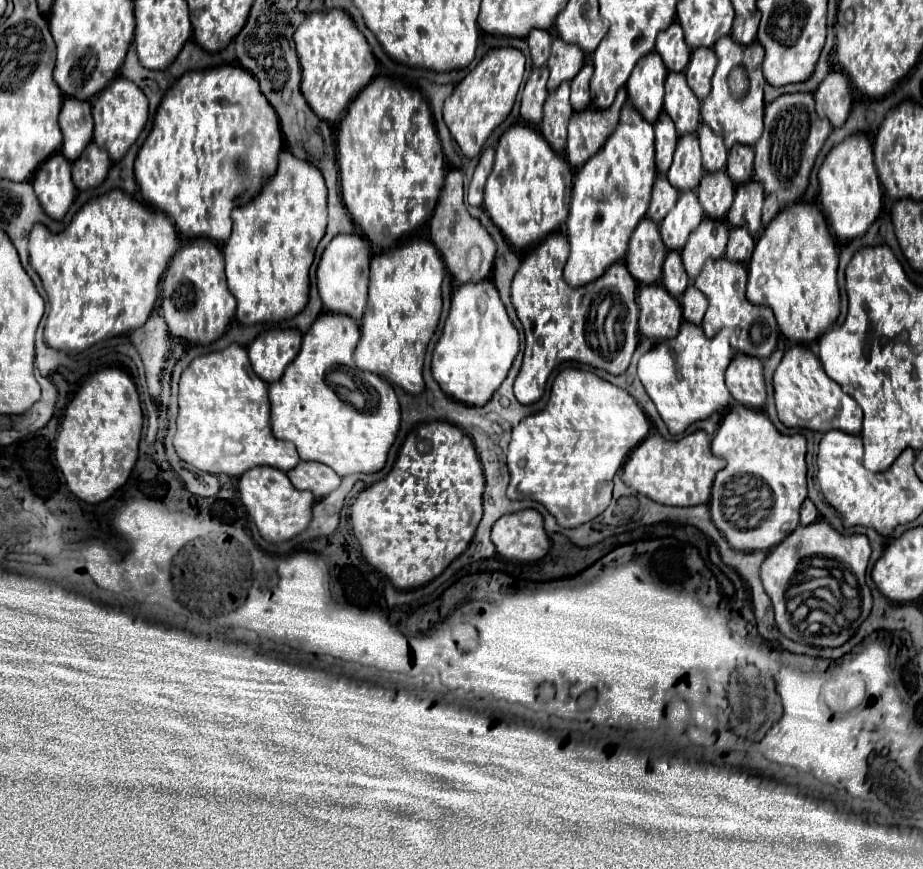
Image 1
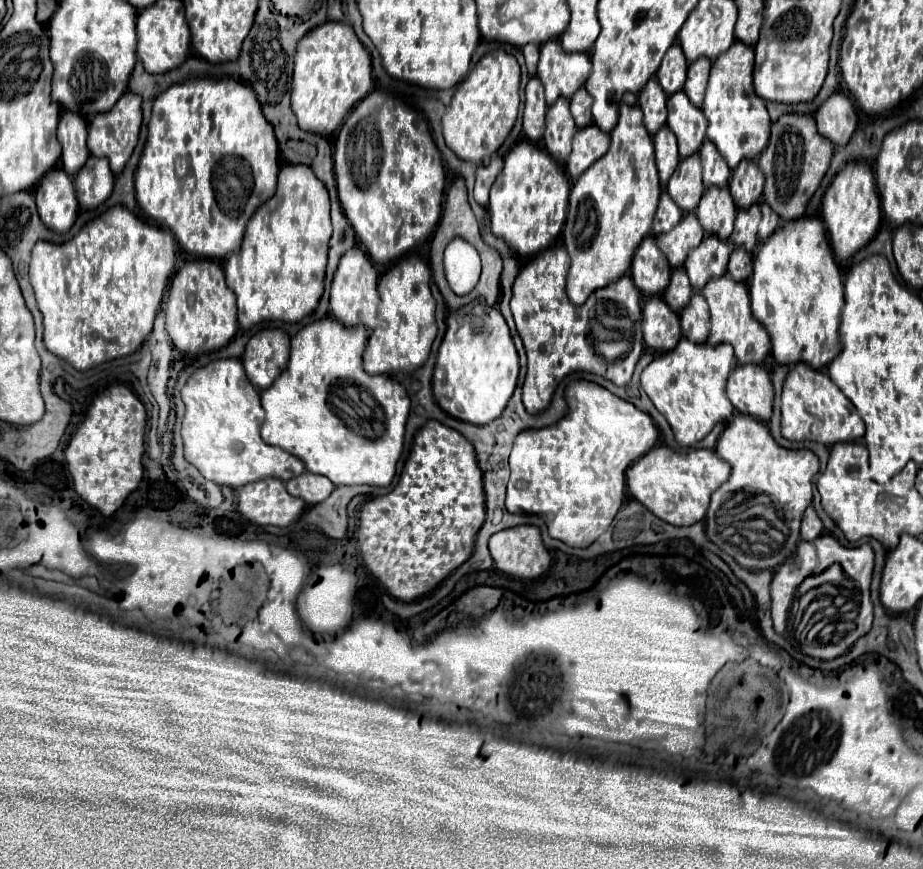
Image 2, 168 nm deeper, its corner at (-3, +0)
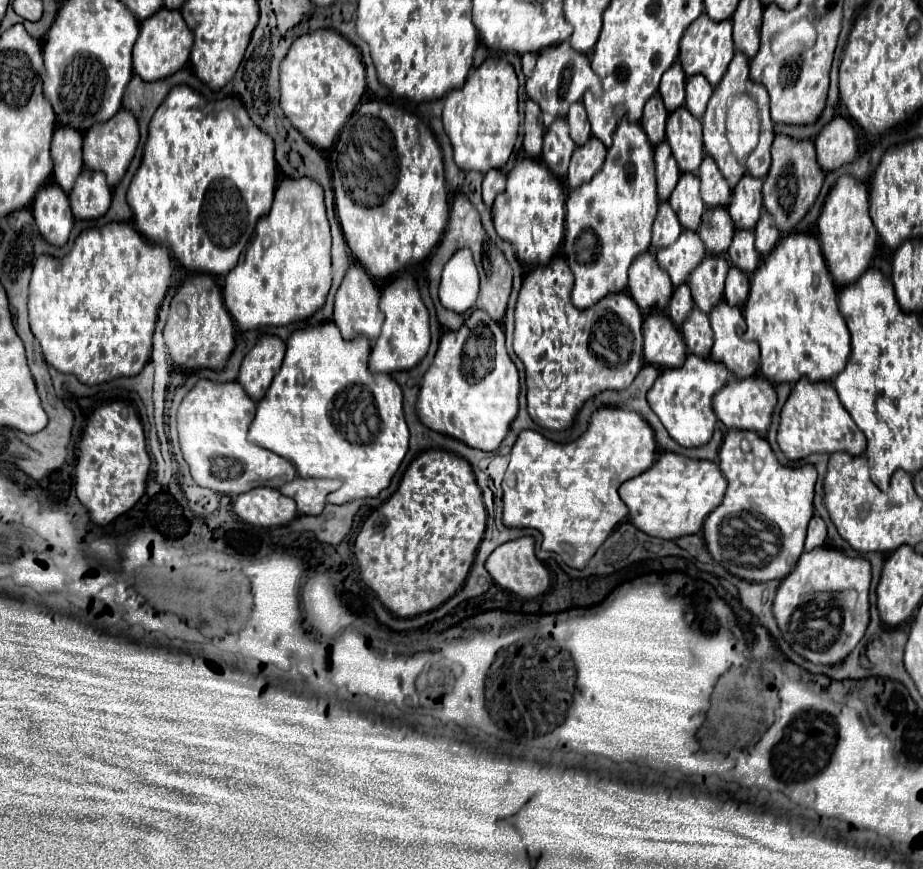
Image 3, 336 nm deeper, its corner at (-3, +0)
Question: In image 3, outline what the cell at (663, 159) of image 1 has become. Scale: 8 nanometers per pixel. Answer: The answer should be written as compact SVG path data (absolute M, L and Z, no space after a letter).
M667 141L655 145L655 167L657 167L657 195L661 201L667 201L681 175Z

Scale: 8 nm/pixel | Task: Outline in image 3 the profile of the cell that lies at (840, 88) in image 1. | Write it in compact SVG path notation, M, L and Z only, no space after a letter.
M843 115L833 117L815 137L817 161L825 171L851 163L857 155L857 133Z

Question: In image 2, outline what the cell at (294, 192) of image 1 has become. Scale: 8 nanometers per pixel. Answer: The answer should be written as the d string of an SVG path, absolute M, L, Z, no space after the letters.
M283 165L275 197L251 217L241 249L225 261L227 287L237 297L239 325L251 329L261 321L297 323L313 313L323 295L329 239L327 189L309 167Z

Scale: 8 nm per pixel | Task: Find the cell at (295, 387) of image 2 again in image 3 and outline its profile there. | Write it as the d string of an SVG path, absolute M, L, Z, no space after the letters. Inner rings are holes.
M333 321L293 331L293 335L287 341L287 353L285 353L279 373L275 375L267 395L261 401L257 401L257 415L255 415L255 419L249 427L249 435L247 435L249 443L261 445L261 447L289 459L295 465L299 477L325 477L325 479L341 481L341 487L335 489L327 497L331 503L337 503L337 505L359 499L359 497L379 495L389 485L391 477L395 475L399 463L403 461L403 457L409 449L409 427L407 427L405 411L403 411L403 391L397 385L397 381L391 379L389 375L375 375L367 369L369 353L371 353L371 341L365 335L357 335L355 339L345 341L341 337L339 327L335 327ZM349 385L359 385L361 391L367 389L367 393L369 393L367 401L373 403L377 409L383 409L383 413L385 413L385 415L377 417L375 439L369 443L351 443L337 431L337 427L331 421L329 405L333 403L337 393Z

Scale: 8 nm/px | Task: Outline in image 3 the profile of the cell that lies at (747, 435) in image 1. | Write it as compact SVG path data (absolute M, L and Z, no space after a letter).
M727 431L719 449L719 467L729 481L729 489L723 503L713 509L703 523L703 537L709 553L733 575L747 581L771 581L787 577L803 553L807 523L813 515L813 487L817 481L817 469L813 465L781 465L767 439L753 431Z

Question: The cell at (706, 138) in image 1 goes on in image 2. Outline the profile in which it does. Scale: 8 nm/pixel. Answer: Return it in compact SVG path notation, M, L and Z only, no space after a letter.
M703 141L703 147L699 149L699 157L701 157L701 165L703 165L705 187L727 187L731 169L711 141Z

